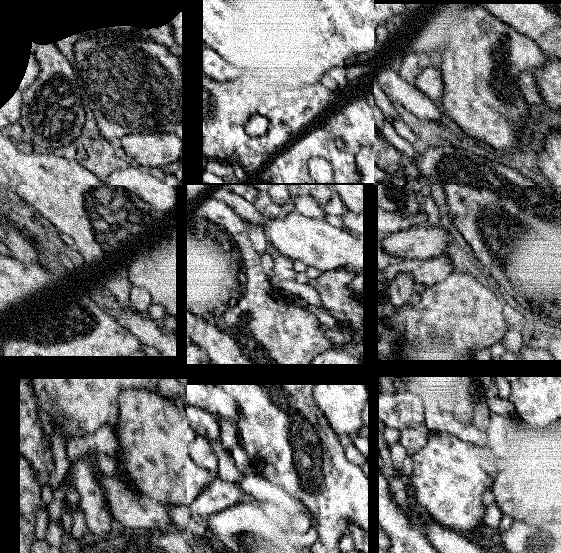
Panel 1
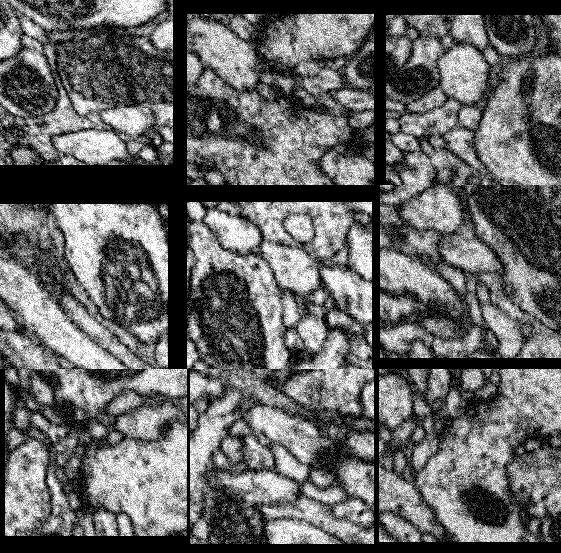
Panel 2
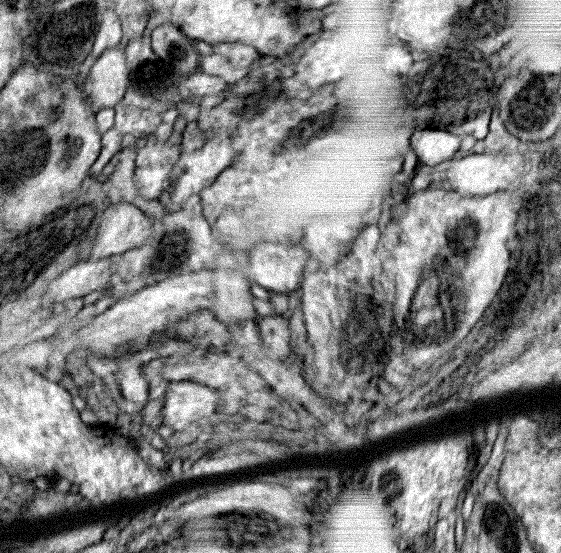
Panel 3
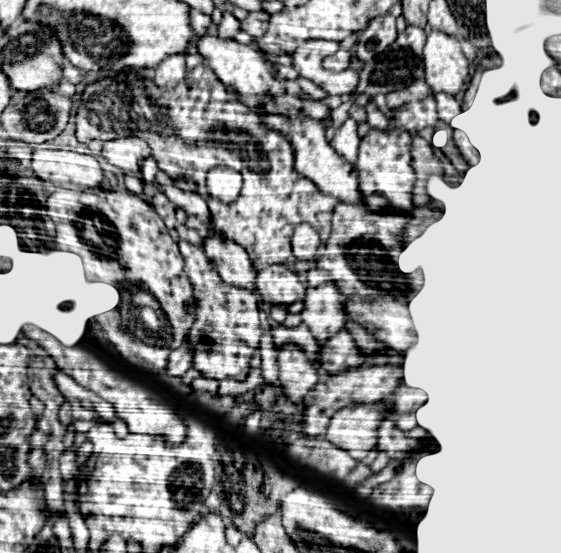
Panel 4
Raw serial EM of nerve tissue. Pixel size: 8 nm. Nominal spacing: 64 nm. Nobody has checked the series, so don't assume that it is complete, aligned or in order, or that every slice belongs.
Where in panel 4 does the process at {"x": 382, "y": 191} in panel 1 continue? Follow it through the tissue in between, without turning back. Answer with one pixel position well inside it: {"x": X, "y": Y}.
{"x": 312, "y": 156}

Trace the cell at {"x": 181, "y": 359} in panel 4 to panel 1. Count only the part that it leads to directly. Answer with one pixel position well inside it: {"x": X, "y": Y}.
{"x": 141, "y": 300}

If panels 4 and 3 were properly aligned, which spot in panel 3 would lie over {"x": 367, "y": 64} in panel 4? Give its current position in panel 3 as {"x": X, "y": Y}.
{"x": 179, "y": 71}

